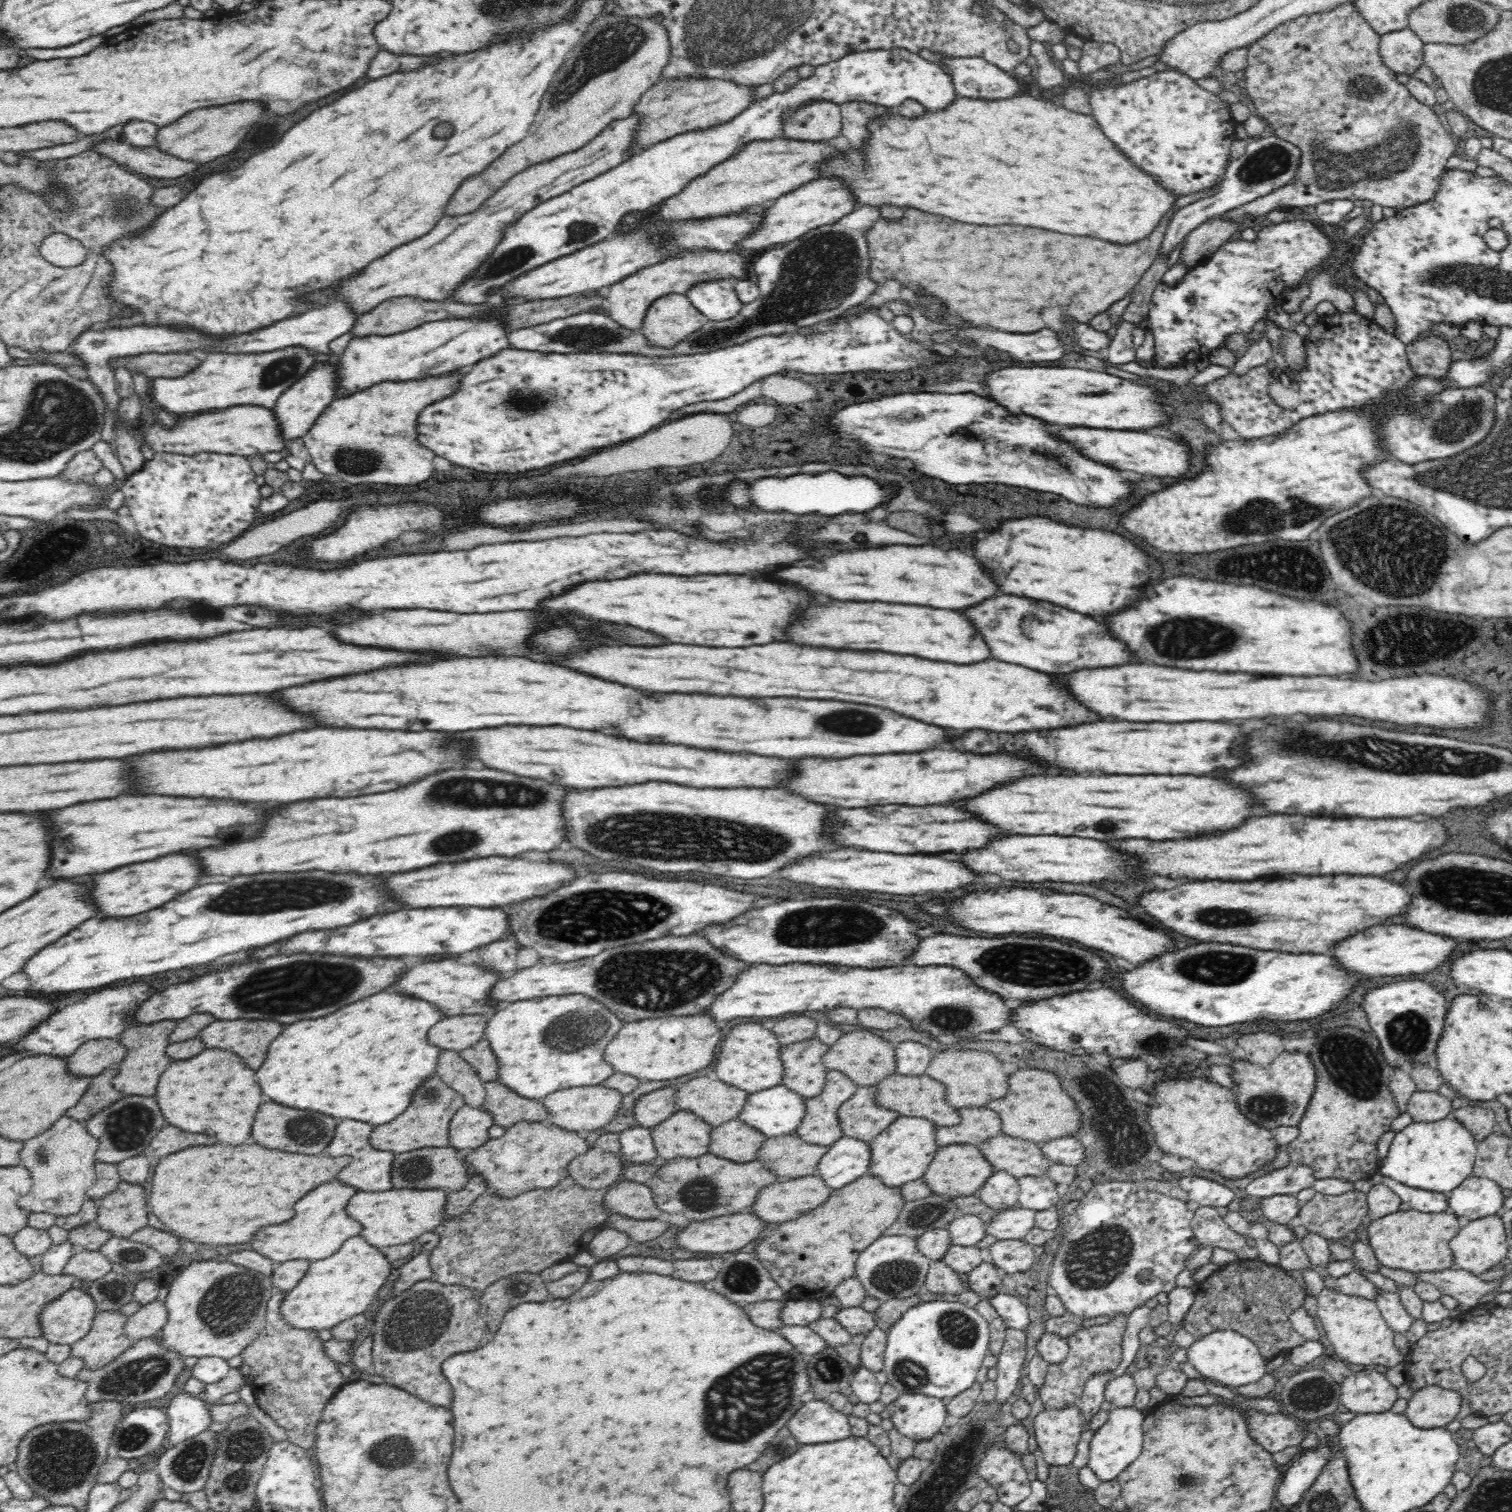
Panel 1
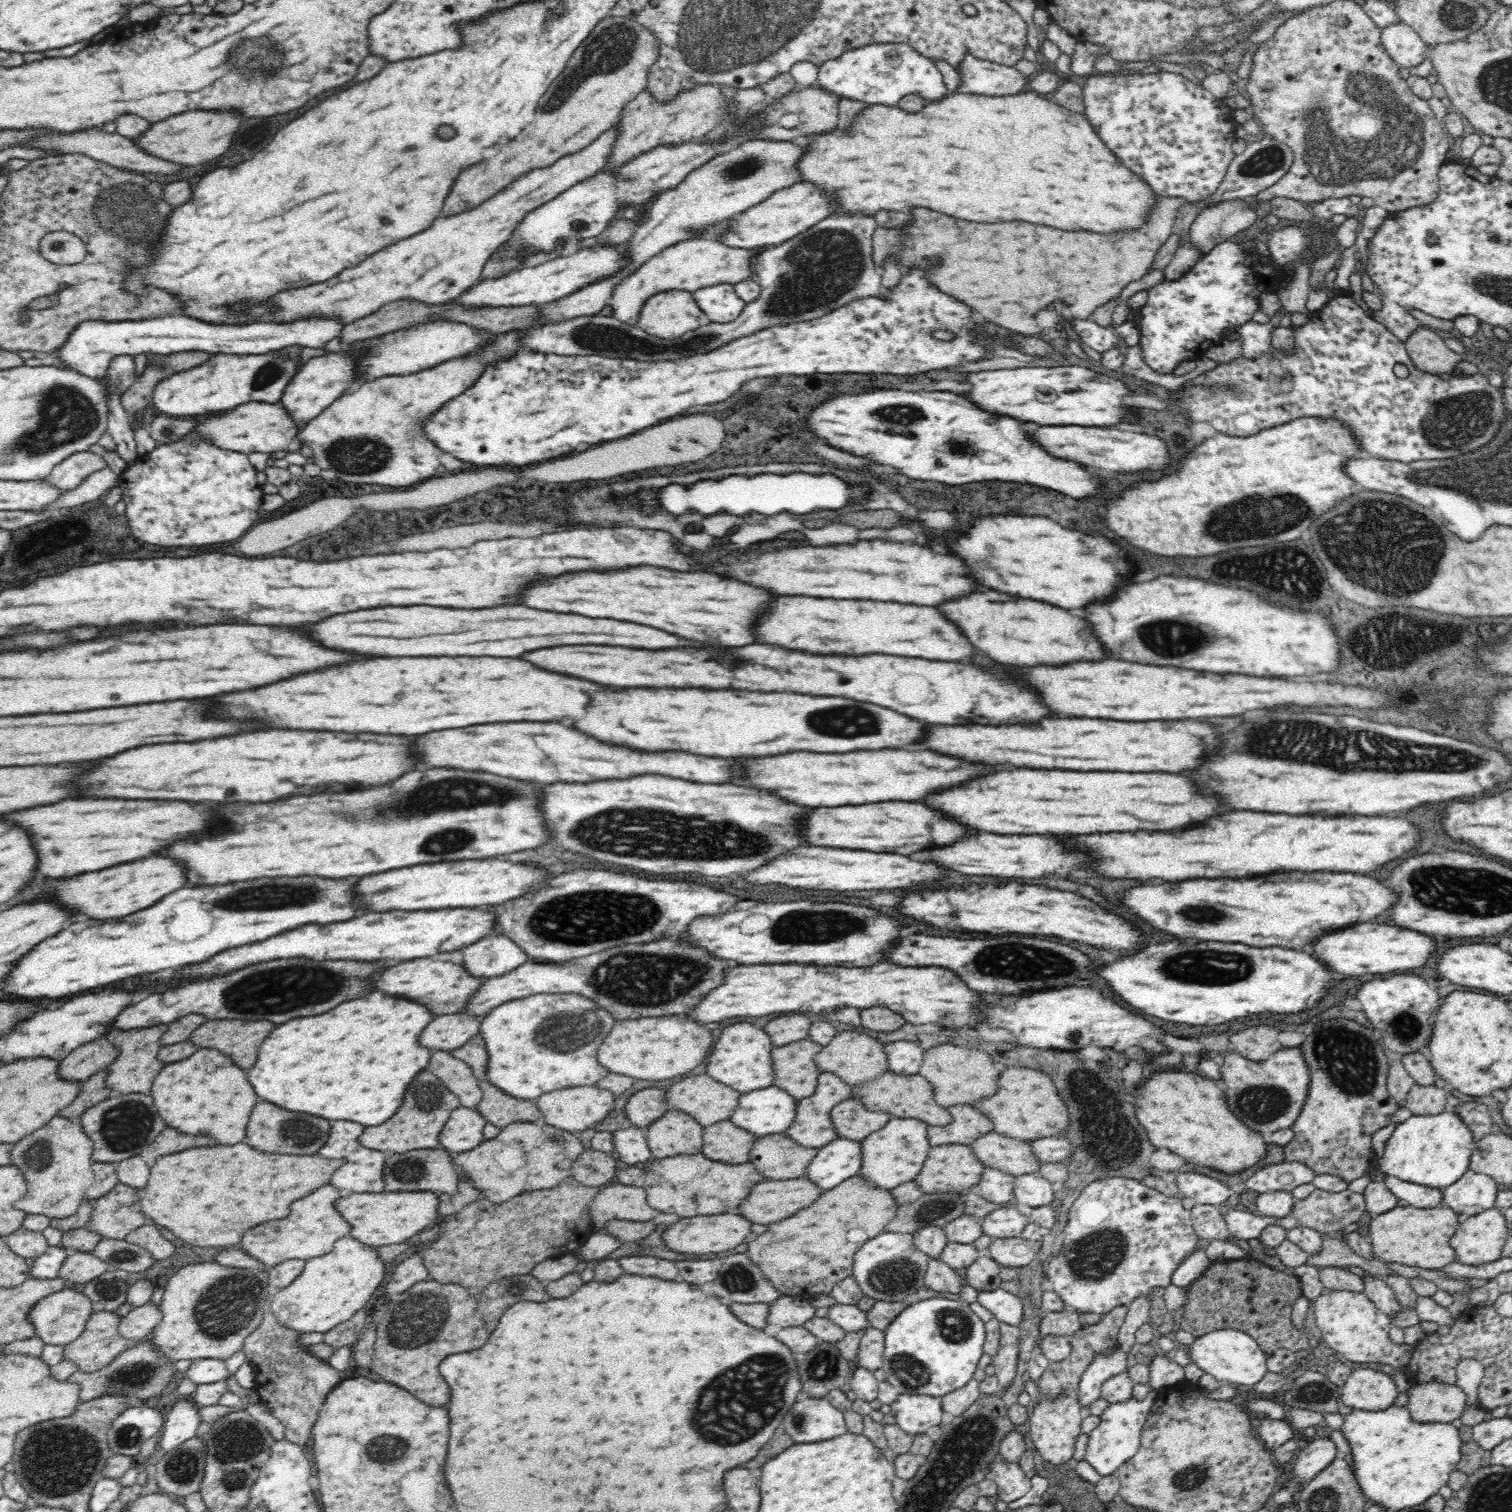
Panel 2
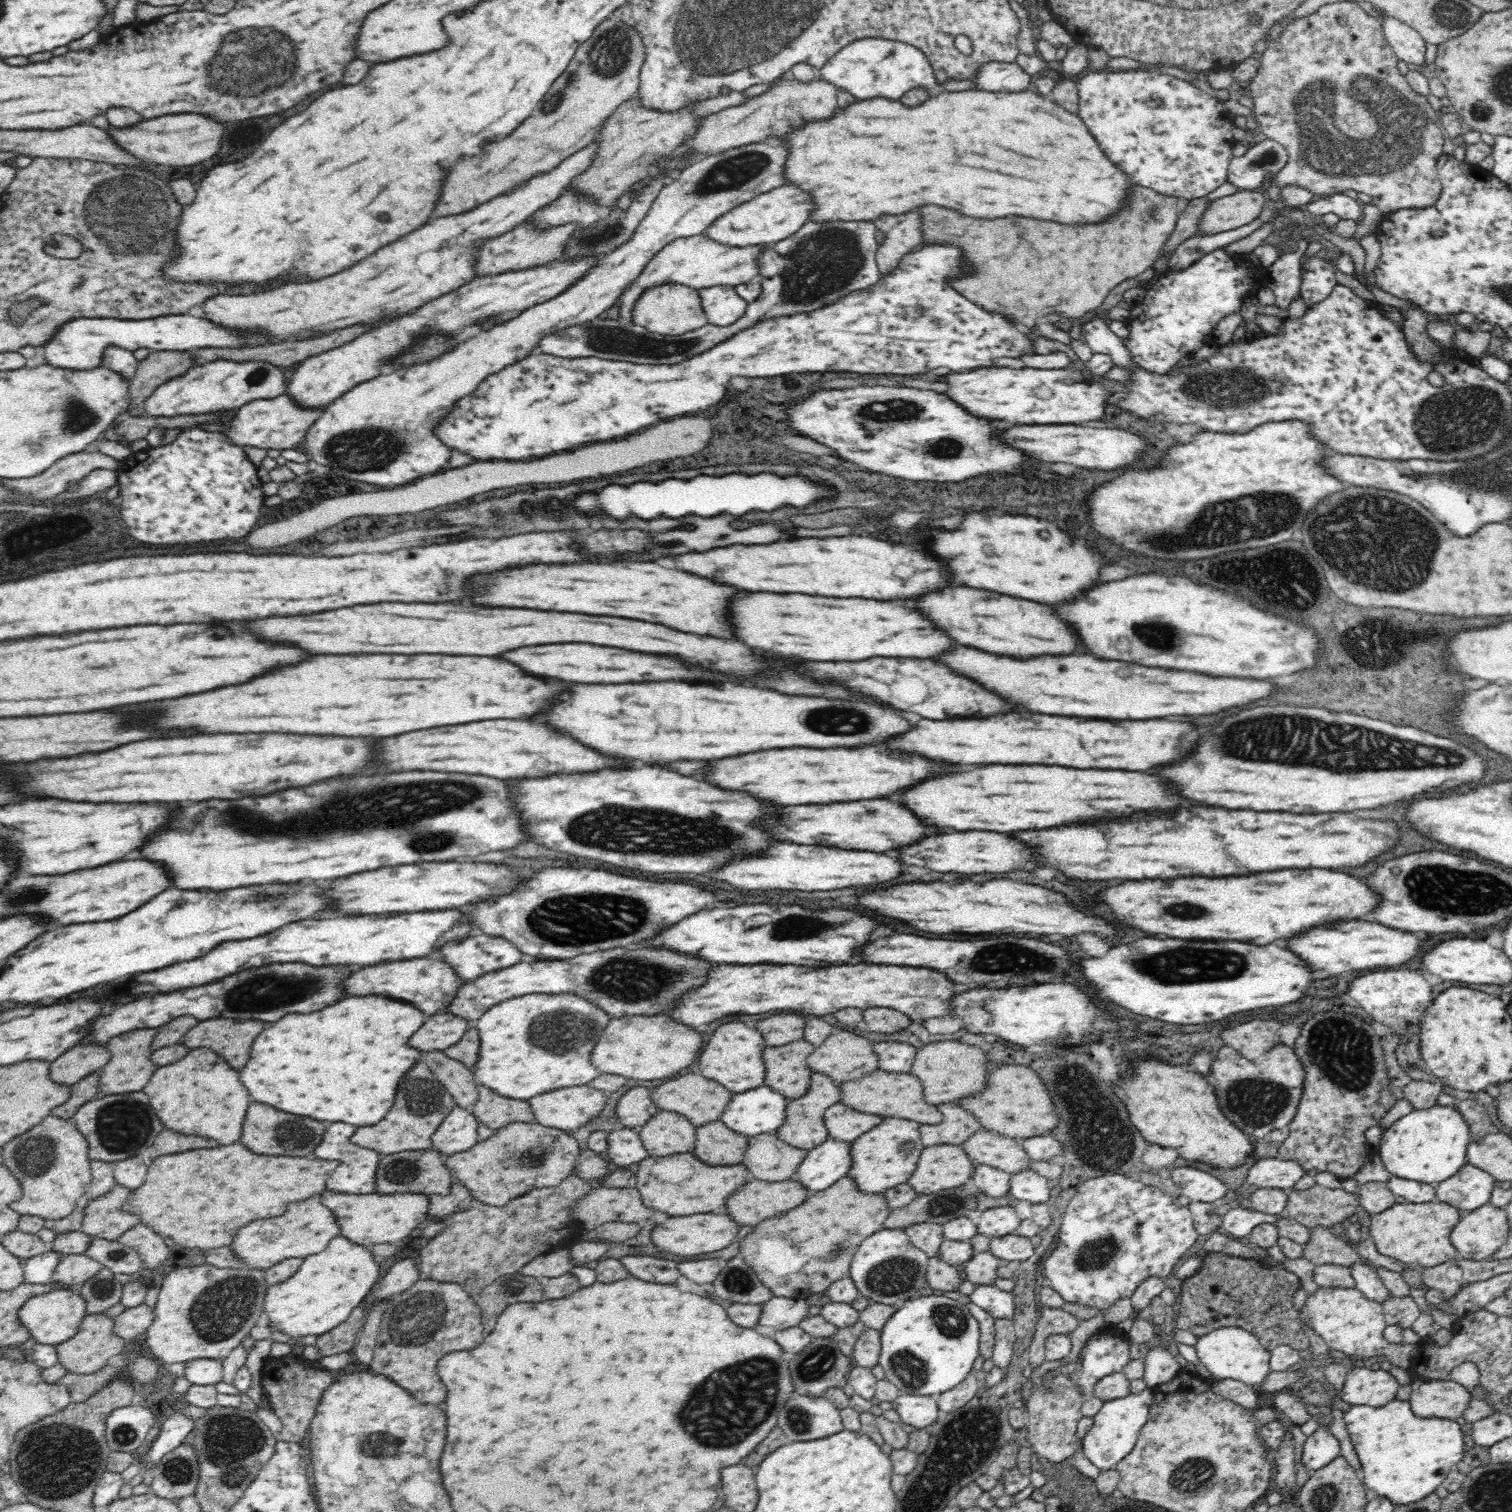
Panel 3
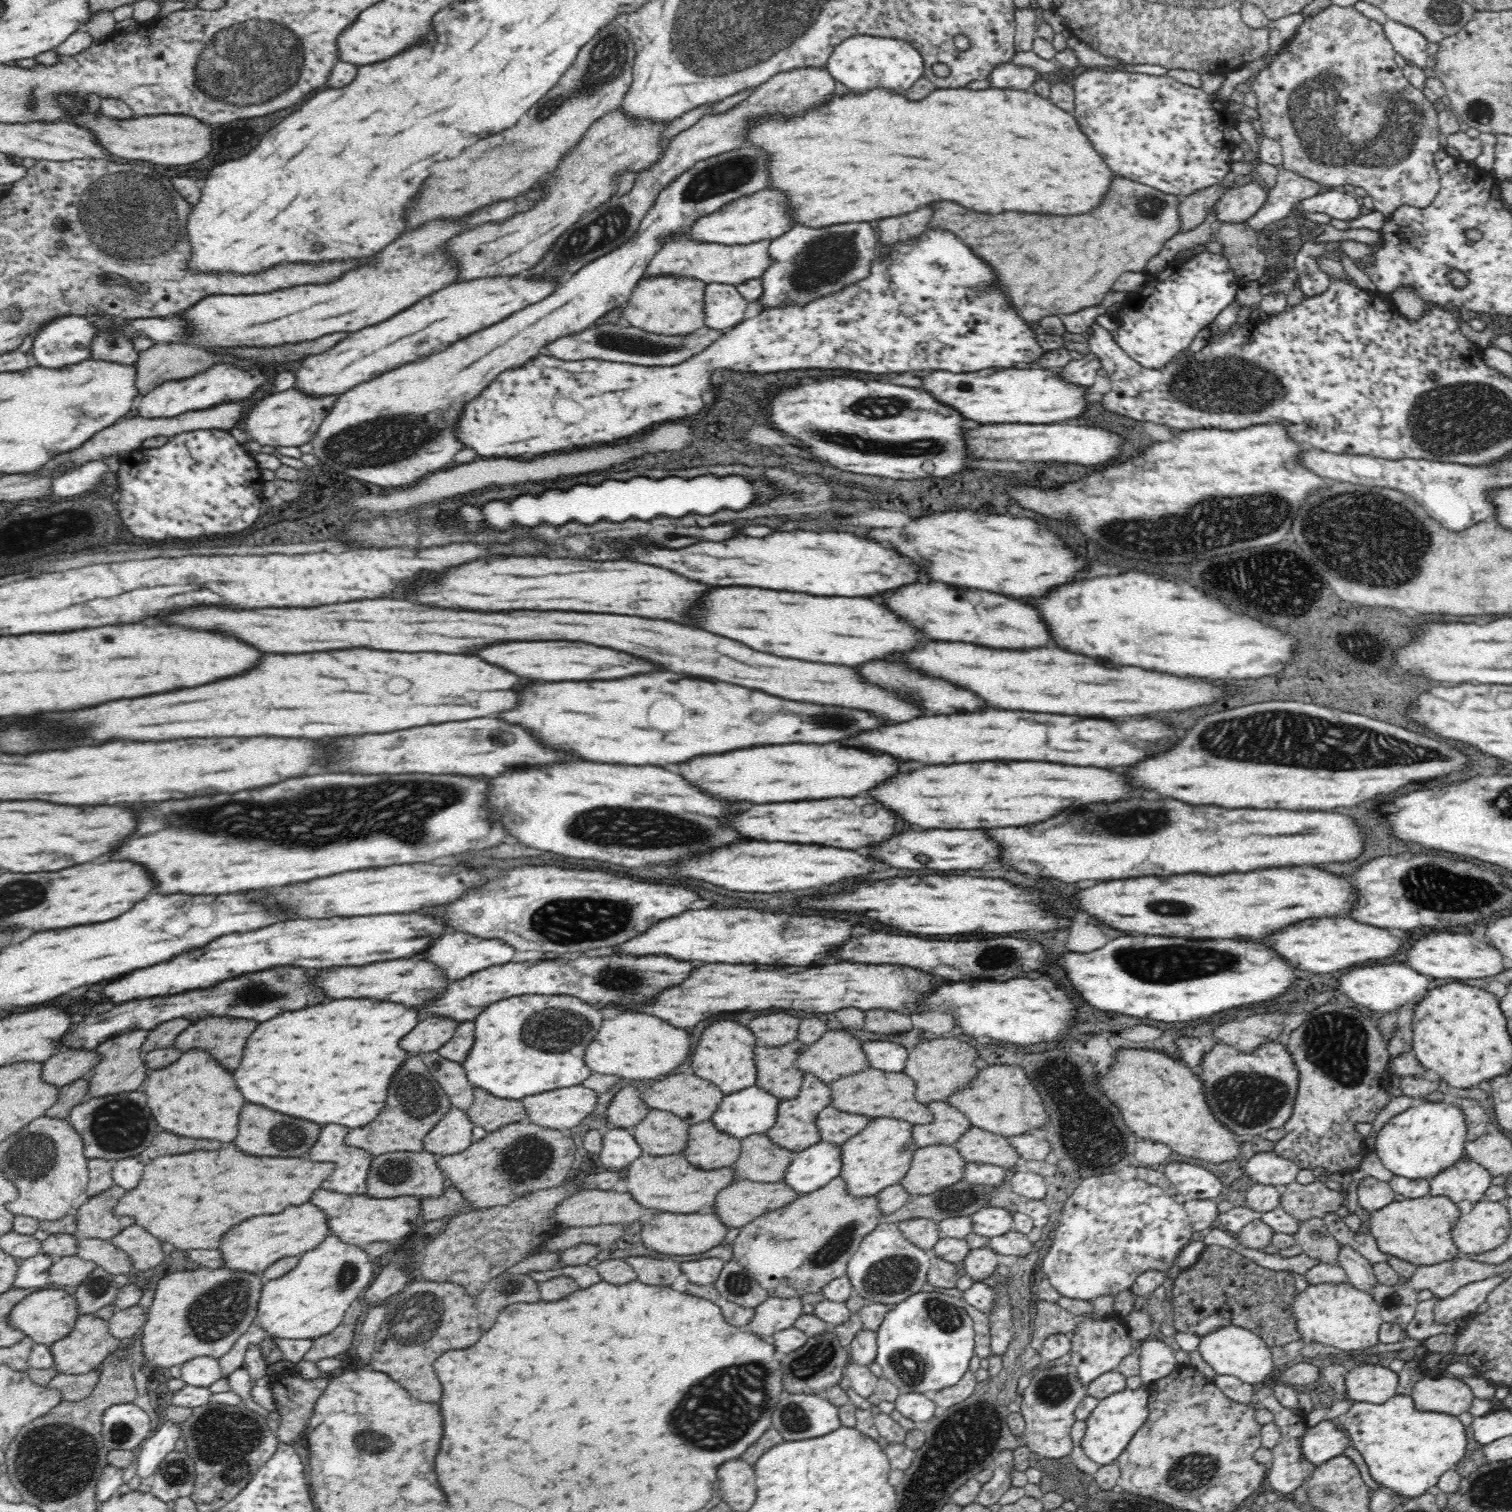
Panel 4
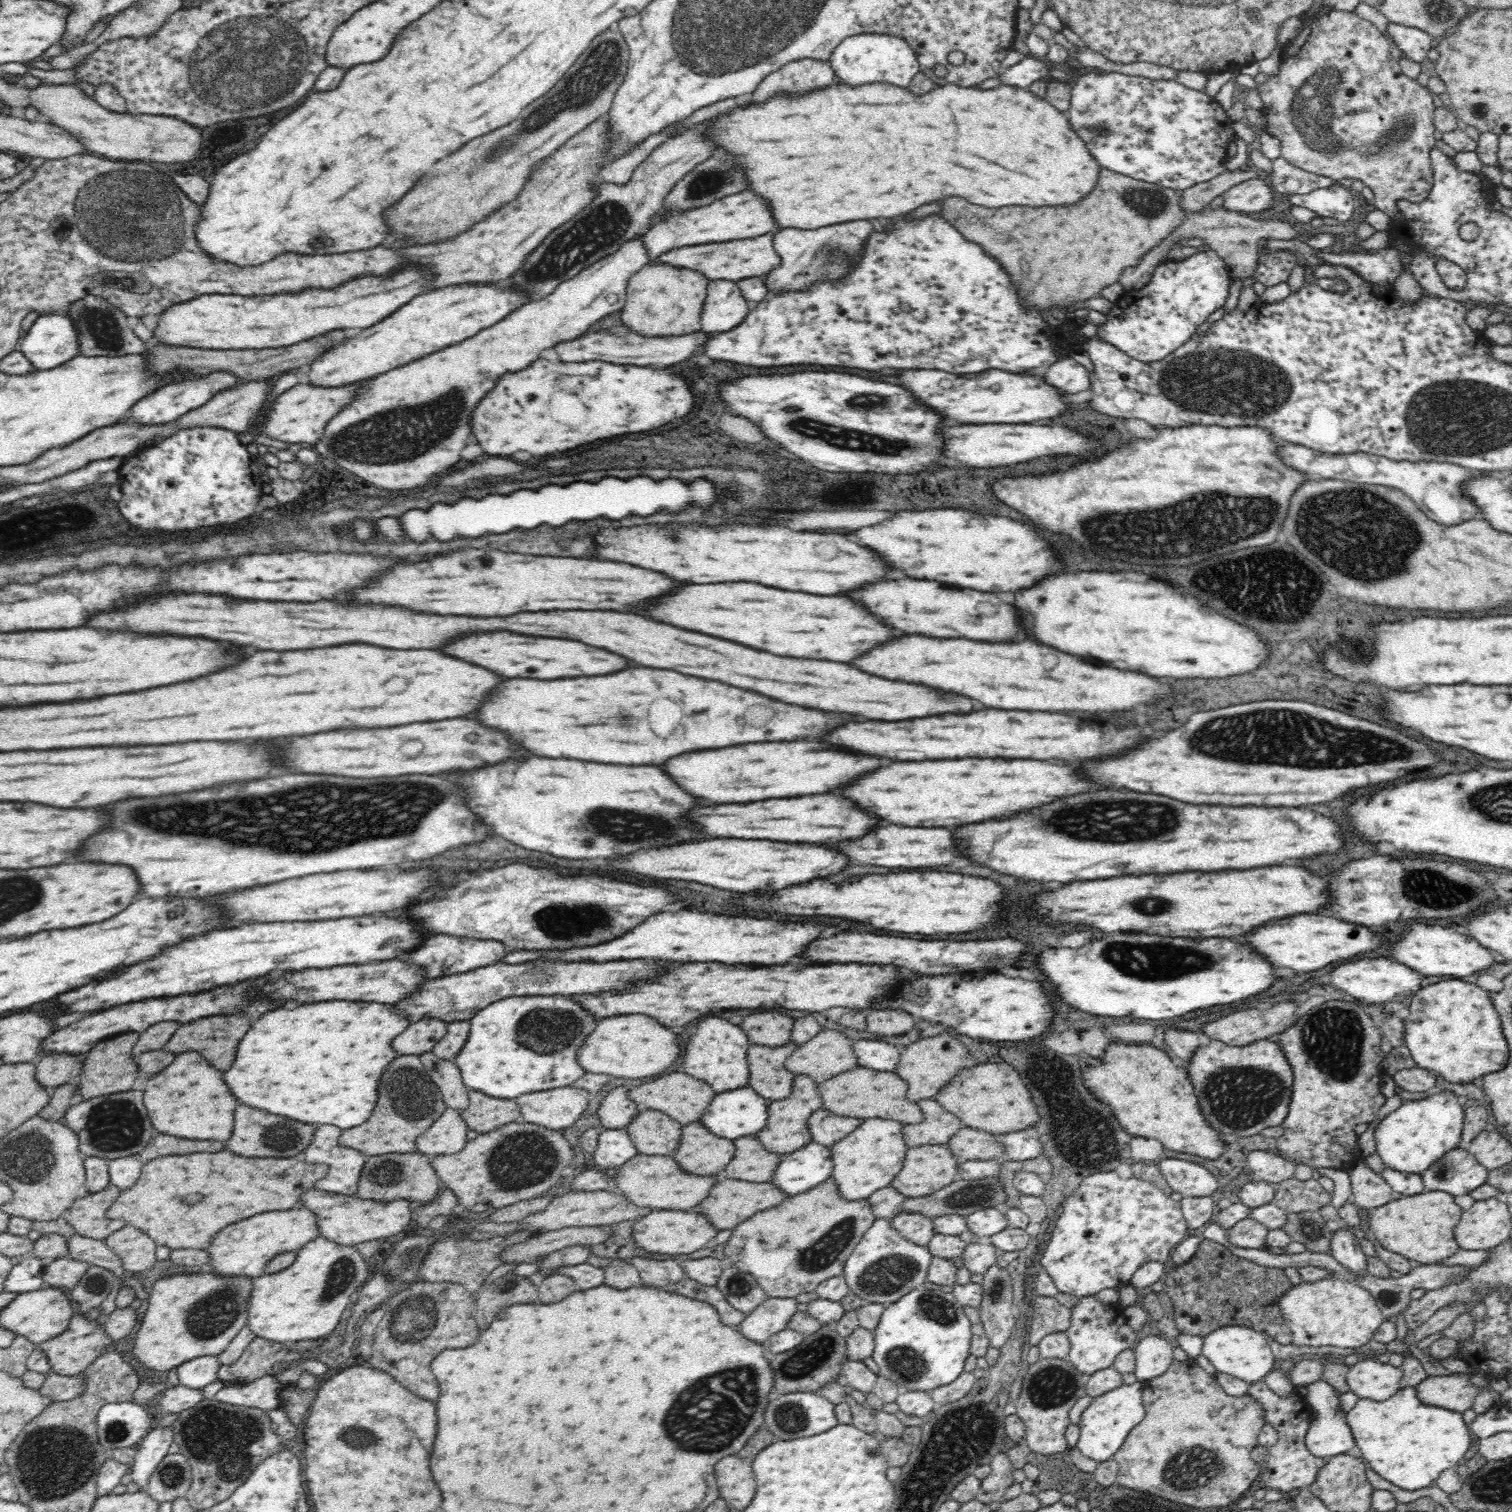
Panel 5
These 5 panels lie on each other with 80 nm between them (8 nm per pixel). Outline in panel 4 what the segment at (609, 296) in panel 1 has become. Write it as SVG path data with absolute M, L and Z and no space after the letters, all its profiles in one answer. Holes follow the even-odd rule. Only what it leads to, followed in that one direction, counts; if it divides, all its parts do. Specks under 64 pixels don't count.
M678 235L674 237L674 240L668 240L654 255L642 280L662 278L662 276L668 275L675 276L675 278L700 280L707 285L712 283L739 285L764 275L765 270L772 264L772 257L768 255L769 244L769 240L763 240L747 245L728 246L714 242L700 242L692 240L687 235Z

